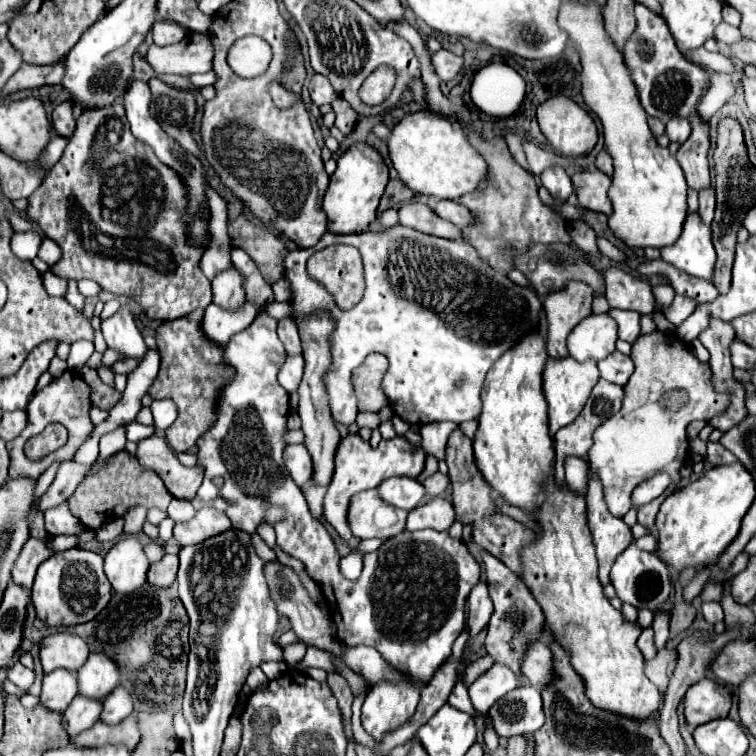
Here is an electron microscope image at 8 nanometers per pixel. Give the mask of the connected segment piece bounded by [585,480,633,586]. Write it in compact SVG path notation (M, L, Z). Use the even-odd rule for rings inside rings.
M589 480L589 490L585 496L587 502L587 524L593 534L593 544L599 560L599 580L603 586L611 584L611 566L615 558L633 542L629 526L611 516L603 500L603 488L599 480Z

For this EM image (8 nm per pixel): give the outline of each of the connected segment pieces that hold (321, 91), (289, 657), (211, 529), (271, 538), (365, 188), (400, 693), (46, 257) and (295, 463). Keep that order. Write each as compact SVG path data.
M313 74L311 82L309 82L309 96L311 96L311 100L315 100L317 106L321 106L321 104L327 104L327 100L333 100L335 92L325 76Z
M303 642L285 646L285 662L287 662L287 666L295 666L295 664L299 664L299 662L303 660L303 656L305 656L305 648L307 648L307 646L305 646Z
M201 508L197 514L187 522L177 522L173 528L173 538L181 544L199 544L219 532L225 532L231 528L231 522L227 520L227 514L215 508Z
M262 523L259 525L257 533L270 548L274 547L276 544L276 536L275 531L271 526L266 523Z
M367 142L351 144L337 160L337 170L331 176L323 208L329 218L329 230L335 234L355 234L369 228L377 218L377 206L389 182L389 170L377 148Z
M381 680L371 686L361 708L361 722L375 740L405 724L419 704L419 688L411 682Z
M45 238L43 244L41 244L41 248L39 248L39 258L41 258L43 262L47 262L49 266L57 264L57 260L61 258L61 248L59 248L59 244L55 244L53 240Z
M291 444L285 448L283 460L289 470L289 476L299 488L303 488L311 480L311 456L307 448L303 448L303 444Z

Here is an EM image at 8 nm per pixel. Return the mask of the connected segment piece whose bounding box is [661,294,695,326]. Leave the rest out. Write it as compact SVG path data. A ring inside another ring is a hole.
M675 294L673 302L671 302L669 306L661 306L661 310L663 310L665 318L667 318L671 324L679 326L679 324L695 310L695 302L693 302L691 298L685 298L685 296Z

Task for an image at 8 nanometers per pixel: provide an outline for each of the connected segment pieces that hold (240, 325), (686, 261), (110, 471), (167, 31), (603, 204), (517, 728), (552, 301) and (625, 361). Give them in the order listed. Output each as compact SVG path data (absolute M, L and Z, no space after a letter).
M245 300L235 310L225 310L225 308L219 308L219 306L211 304L205 310L201 326L203 326L209 340L225 346L227 340L233 334L245 330L255 320L257 314L259 314L259 308L251 300Z
M699 214L687 216L679 240L661 248L661 260L689 276L713 280L717 254L711 244L711 228L699 220Z
M121 450L115 456L111 456L101 468L93 468L87 474L87 478L77 486L77 490L71 496L71 512L89 530L95 530L95 528L103 526L105 522L123 516L125 510L129 510L135 504L147 506L147 508L157 506L161 510L167 510L171 500L173 500L173 496L167 492L161 478L155 476L155 472L141 466L135 456Z
M163 20L155 22L151 32L153 32L153 42L155 42L157 46L175 44L175 42L179 42L179 40L187 34L181 26L177 26L177 24L173 24L173 22L163 22Z
M583 170L583 172L575 172L571 176L579 204L587 210L593 212L603 212L603 214L611 214L613 206L611 200L607 196L607 190L611 186L611 178L607 174L603 174L601 170Z
M527 686L527 696L521 698L521 706L491 706L487 714L493 722L493 730L501 738L529 736L545 722L541 694L533 686Z
M567 284L563 292L553 292L545 298L545 316L547 316L547 354L551 358L569 356L565 340L569 332L591 314L591 288L587 284Z
M615 350L611 356L601 360L597 366L599 366L601 378L605 378L613 384L619 384L619 386L625 386L633 372L633 360L625 354L621 354L619 350Z

